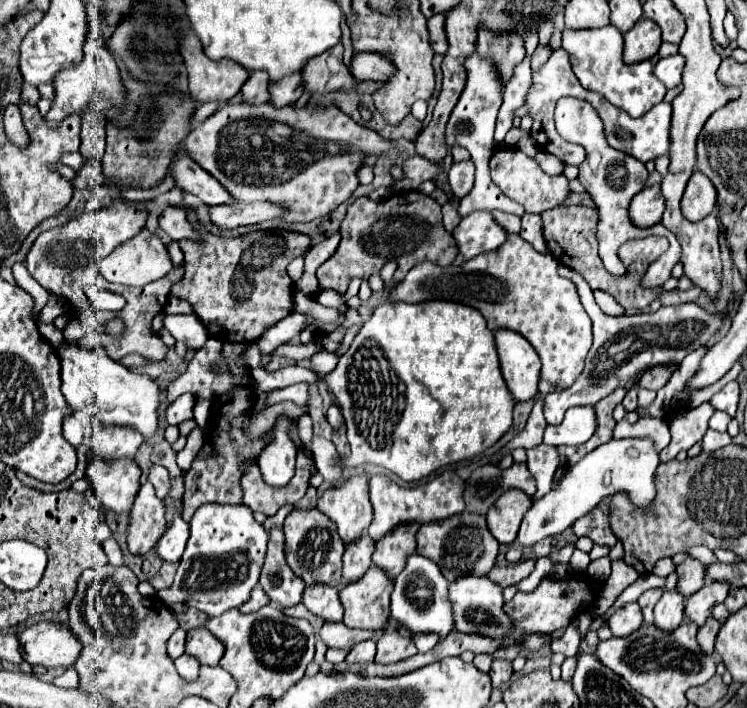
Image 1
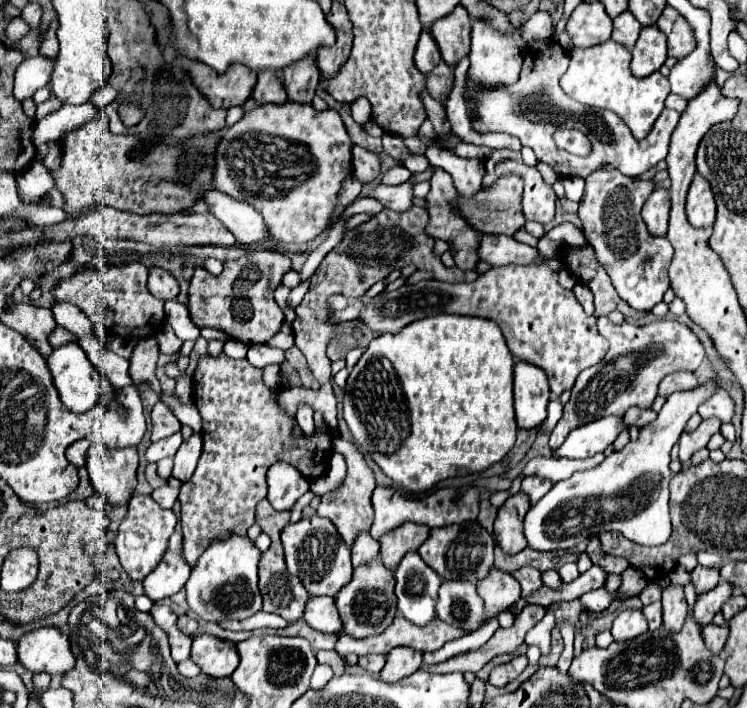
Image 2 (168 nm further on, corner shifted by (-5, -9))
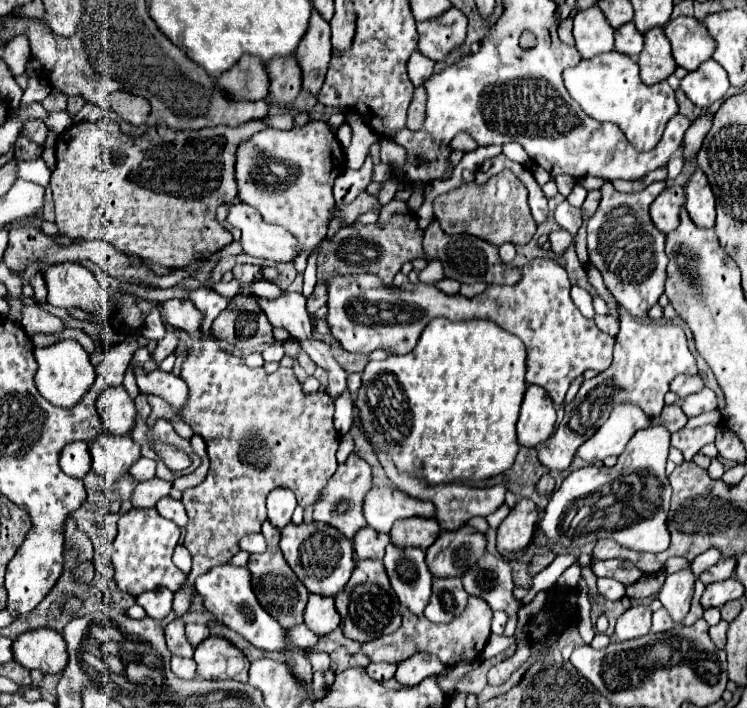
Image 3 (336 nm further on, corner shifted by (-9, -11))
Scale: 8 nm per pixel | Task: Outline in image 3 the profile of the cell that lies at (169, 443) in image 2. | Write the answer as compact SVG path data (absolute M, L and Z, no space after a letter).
M148 458L136 460L136 462L128 468L128 474L130 474L132 478L136 478L138 482L154 478L154 460L148 460Z

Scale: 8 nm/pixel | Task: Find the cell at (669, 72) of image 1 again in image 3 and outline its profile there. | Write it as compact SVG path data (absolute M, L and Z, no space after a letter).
M706 60L696 72L690 72L680 82L680 88L696 106L708 108L712 102L722 100L728 94L730 82L728 74L716 64L716 60Z

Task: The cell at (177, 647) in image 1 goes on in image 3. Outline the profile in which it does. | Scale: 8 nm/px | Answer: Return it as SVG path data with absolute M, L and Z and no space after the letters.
M172 620L168 626L166 626L166 644L168 644L168 650L176 656L186 656L186 658L192 658L194 650L192 646L188 644L186 636L184 636L184 622L182 620Z

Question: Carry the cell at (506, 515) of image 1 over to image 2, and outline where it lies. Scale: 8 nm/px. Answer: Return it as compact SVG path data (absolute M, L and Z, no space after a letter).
M522 492L510 496L498 508L492 536L506 554L518 554L520 550L524 550L528 546L524 532L522 532L522 522L524 522L524 516L528 510L530 510L530 500Z

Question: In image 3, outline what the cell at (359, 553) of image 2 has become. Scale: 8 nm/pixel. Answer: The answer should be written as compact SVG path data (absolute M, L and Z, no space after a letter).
M364 526L358 530L352 538L354 546L354 560L366 560L366 558L384 558L384 548L390 542L390 536L384 532L376 532L370 526Z

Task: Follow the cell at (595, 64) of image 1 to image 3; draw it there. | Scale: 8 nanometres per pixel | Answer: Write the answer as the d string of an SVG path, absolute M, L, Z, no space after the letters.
M608 52L602 56L594 56L590 60L582 60L578 66L568 68L564 72L564 84L570 96L590 118L620 126L628 142L638 152L652 150L660 142L668 120L674 114L678 114L676 96L668 82L664 80L654 86L642 84L636 60L620 52Z

